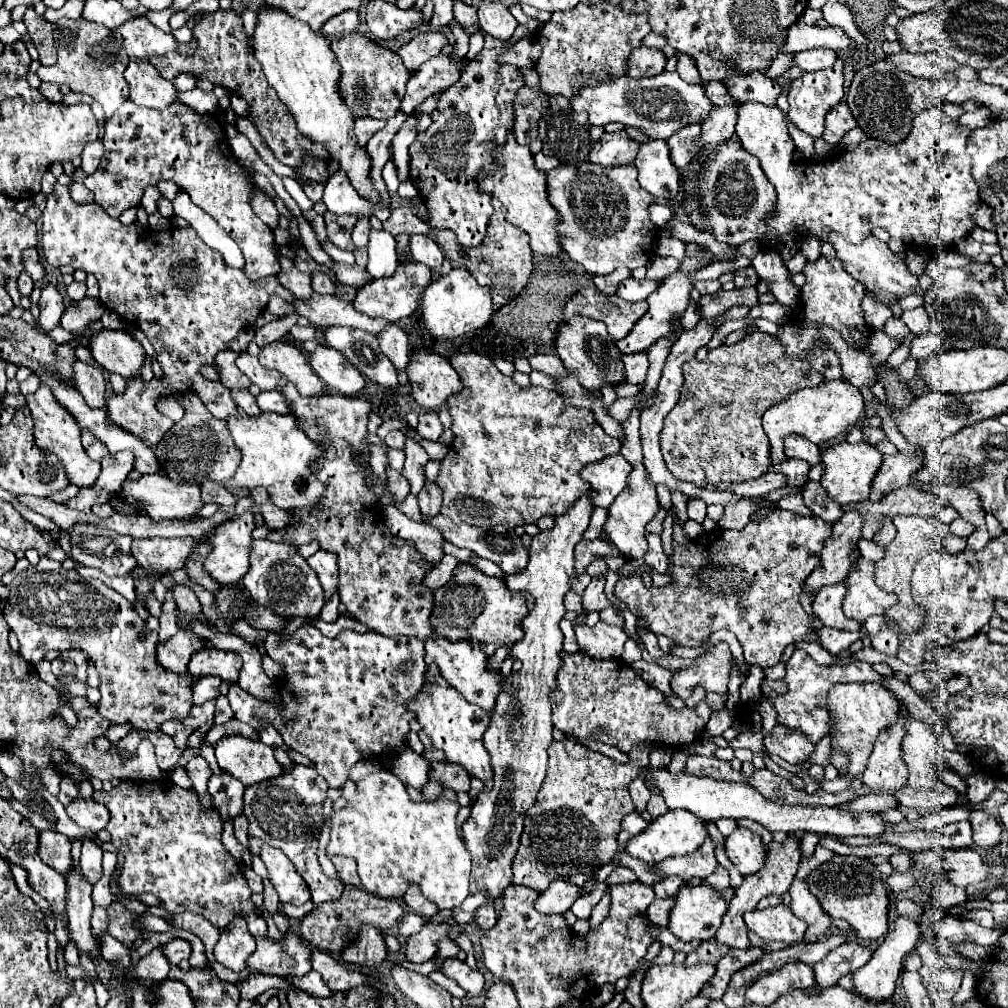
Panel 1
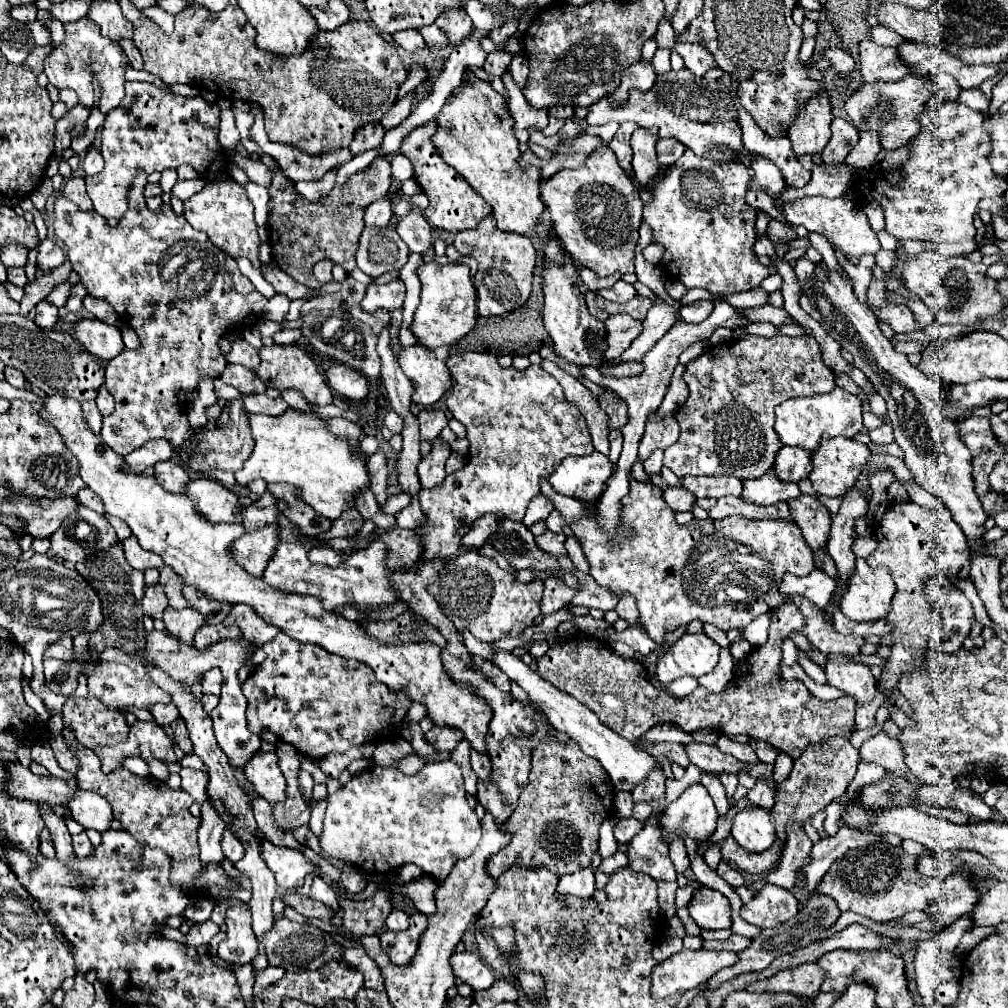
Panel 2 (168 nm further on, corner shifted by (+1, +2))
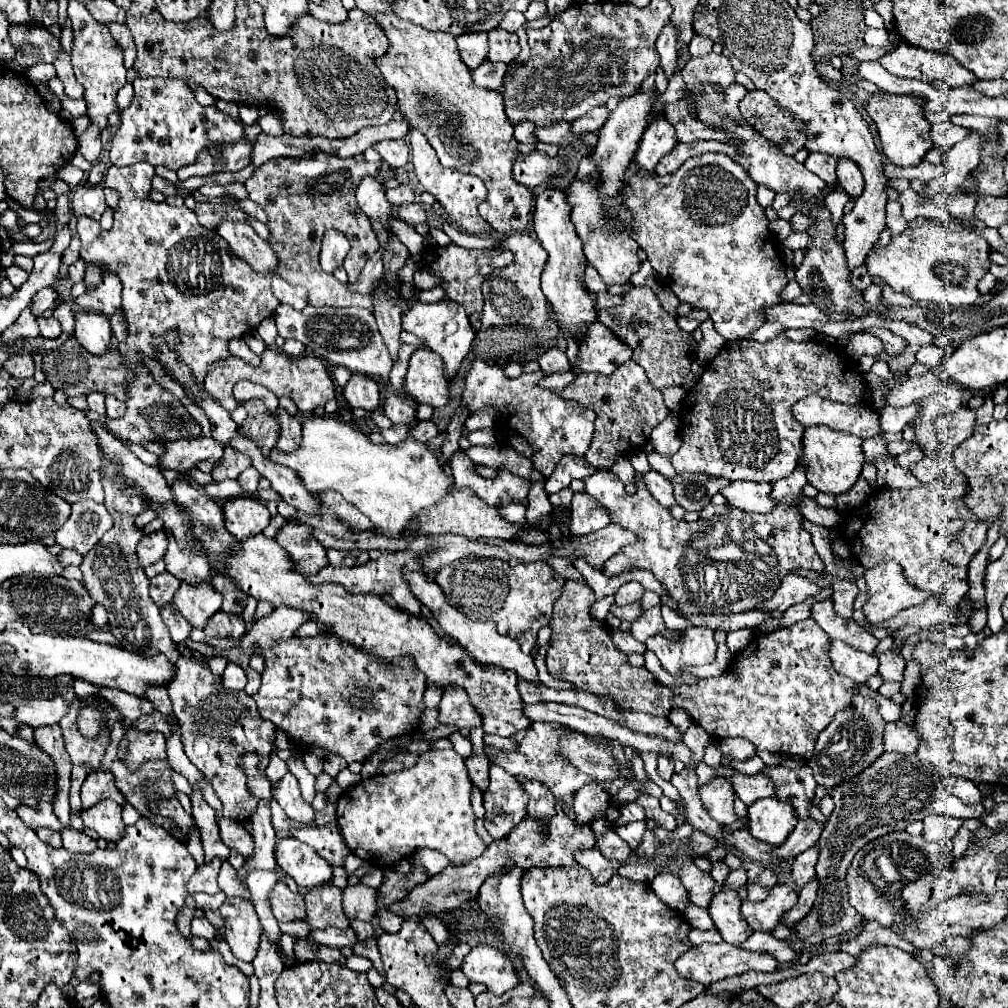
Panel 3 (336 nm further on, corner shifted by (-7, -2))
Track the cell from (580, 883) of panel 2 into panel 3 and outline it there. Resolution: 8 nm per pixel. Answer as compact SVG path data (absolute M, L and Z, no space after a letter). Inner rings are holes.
M598 849L576 853L576 863L592 875L592 881L594 881L596 885L608 883L608 879L610 879L610 877L616 873L616 869L620 867L620 863L608 861L606 857L602 857L602 853L600 853Z

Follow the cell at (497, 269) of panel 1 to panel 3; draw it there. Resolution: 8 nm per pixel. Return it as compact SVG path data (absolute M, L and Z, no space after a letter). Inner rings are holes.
M514 233L504 237L496 249L512 251L514 261L490 273L482 285L482 293L484 293L482 327L494 327L494 325L542 327L548 321L548 301L540 291L540 273L546 263L544 247L540 245L538 239L532 239L526 233Z

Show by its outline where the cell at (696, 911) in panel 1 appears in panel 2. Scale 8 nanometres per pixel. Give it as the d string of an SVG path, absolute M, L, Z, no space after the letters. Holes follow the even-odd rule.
M700 887L690 903L690 917L700 929L730 929L730 901L714 889Z

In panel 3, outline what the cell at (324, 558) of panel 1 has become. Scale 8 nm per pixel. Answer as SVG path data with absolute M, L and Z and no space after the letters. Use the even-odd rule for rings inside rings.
M328 549L328 563L334 567L354 567L354 565L364 565L368 563L368 553L364 551L338 551L338 549Z

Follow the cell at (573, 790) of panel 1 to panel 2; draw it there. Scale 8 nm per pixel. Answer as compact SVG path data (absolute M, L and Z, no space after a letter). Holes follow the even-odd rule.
M546 741L540 743L532 753L532 769L530 769L530 781L518 801L518 807L510 815L510 819L500 827L502 833L510 833L510 843L500 849L500 853L494 853L492 859L488 859L488 875L492 879L498 879L506 869L512 865L518 867L546 867L554 871L558 877L566 873L574 873L578 869L590 867L592 855L598 849L598 827L604 817L610 815L612 809L612 789L606 791L602 797L594 785L612 785L608 779L608 773L602 769L598 761L592 761L574 741L562 745L558 741Z

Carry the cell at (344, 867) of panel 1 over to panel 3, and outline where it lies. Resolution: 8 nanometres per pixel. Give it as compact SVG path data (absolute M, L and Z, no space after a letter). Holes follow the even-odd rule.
M362 883L344 889L344 911L348 919L370 921L376 913L376 889Z

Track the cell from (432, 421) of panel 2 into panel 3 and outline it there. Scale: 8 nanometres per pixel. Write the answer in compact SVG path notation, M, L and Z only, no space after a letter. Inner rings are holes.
M418 421L418 425L414 427L414 429L410 429L410 437L416 437L418 441L422 441L422 443L426 443L426 441L430 441L432 437L436 437L440 431L438 431L438 427L436 427L436 423L432 423L432 421Z

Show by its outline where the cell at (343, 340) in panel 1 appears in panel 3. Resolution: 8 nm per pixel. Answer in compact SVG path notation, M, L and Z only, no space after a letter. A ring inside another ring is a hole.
M278 305L274 319L276 319L278 333L284 339L298 339L306 345L306 353L324 357L332 365L342 365L352 373L358 371L360 375L368 375L366 371L380 371L380 377L386 377L394 365L378 333L374 315L368 309L306 305L302 311L296 311L290 305Z

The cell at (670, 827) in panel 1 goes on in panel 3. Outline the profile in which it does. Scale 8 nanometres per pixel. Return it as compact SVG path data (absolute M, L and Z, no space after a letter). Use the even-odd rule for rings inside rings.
M716 777L710 783L700 785L698 795L700 795L708 815L712 819L716 819L720 825L732 825L736 821L736 813L732 807L734 789L728 779Z

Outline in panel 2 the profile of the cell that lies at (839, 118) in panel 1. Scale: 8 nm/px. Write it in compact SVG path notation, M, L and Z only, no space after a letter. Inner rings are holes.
M836 117L832 121L832 139L822 153L822 161L826 165L834 165L834 167L844 165L848 153L858 143L858 139L860 139L858 129L854 125L850 125L848 121L844 121L842 117Z

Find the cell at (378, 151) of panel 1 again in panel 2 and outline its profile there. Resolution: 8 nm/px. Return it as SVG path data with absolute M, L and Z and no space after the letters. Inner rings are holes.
M376 157L364 171L354 173L342 187L334 187L320 201L306 201L296 195L294 183L284 175L278 167L272 173L272 183L268 187L270 203L268 203L268 235L274 263L286 271L290 277L308 285L310 289L320 289L320 283L312 275L312 267L320 259L332 259L346 273L356 269L356 247L360 233L364 229L364 209L372 201L386 197L392 185L390 163L386 157ZM326 217L342 217L342 219L326 219Z

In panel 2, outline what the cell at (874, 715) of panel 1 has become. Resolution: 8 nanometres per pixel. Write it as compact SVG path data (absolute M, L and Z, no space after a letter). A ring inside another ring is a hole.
M832 655L824 667L828 685L842 689L858 703L868 703L876 695L876 679L870 667L852 661L848 655Z

